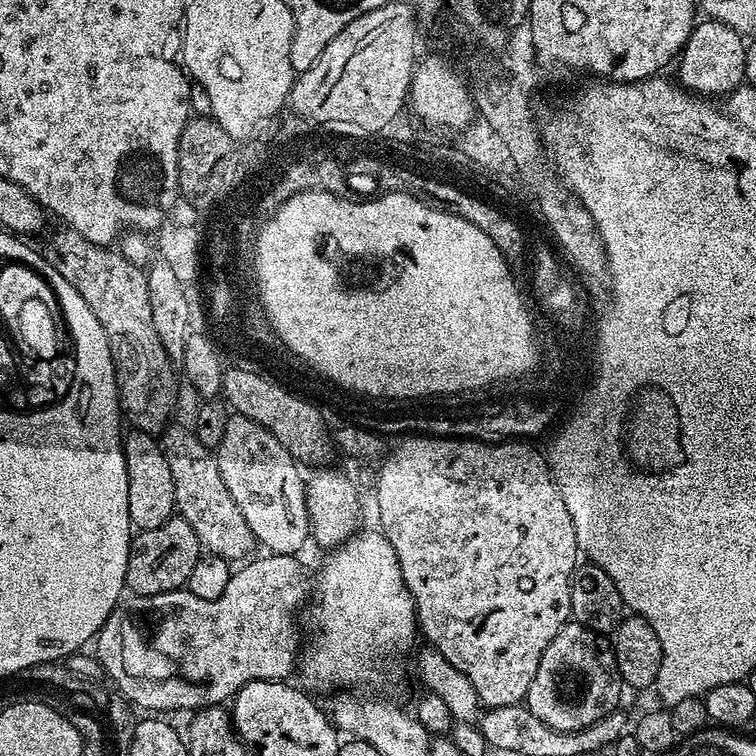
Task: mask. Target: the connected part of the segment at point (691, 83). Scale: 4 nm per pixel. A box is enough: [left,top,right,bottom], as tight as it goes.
[678,18,745,98]

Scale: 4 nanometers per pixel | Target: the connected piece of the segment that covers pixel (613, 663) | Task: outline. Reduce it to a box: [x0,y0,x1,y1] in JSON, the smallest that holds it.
[526,622,622,732]

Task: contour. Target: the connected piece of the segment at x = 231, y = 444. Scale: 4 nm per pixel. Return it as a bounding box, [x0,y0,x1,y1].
[215,415,310,556]

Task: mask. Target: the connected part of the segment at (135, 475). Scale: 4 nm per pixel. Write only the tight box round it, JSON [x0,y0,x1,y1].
[123,431,177,532]

